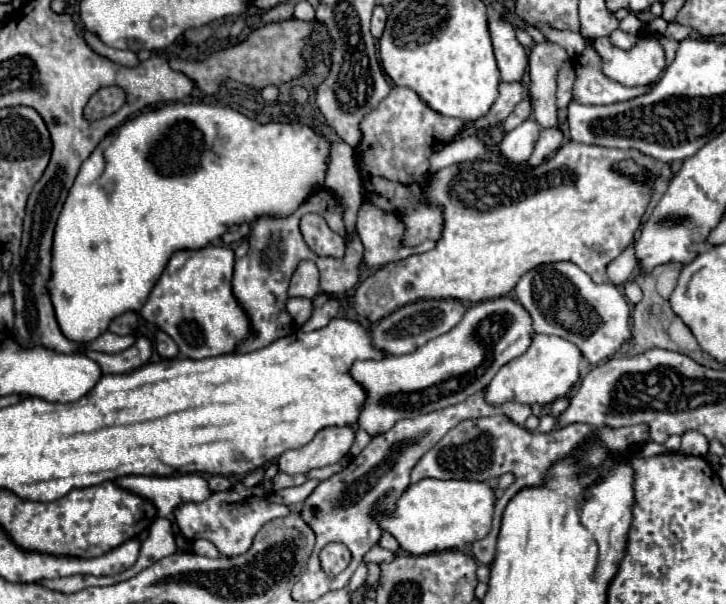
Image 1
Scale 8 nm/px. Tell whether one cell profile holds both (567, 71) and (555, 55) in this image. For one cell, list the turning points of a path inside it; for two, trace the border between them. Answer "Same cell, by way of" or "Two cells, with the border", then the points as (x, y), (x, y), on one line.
Two cells, with the border (561, 112), (557, 110), (556, 107), (557, 76), (560, 72), (561, 66), (564, 66), (565, 62), (568, 62), (570, 60)

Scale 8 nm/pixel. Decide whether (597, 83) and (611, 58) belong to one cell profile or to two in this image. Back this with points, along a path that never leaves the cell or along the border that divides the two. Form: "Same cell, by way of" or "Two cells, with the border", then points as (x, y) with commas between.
Two cells, with the border (591, 42), (593, 48), (596, 48), (596, 51), (600, 54), (601, 68), (606, 77), (628, 87), (651, 86)

